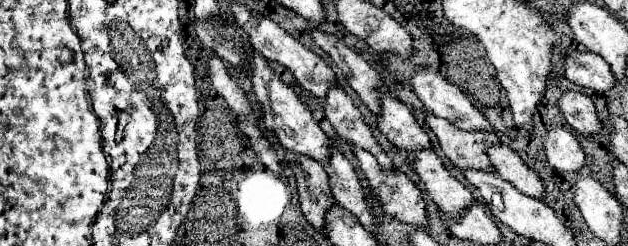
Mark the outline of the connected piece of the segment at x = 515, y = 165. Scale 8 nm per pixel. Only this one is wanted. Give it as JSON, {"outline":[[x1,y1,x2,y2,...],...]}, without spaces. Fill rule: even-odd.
{"outline":[[499,145,499,147,491,147,489,151,489,159,493,163,493,167,497,169,497,173,509,181,515,189,519,189,521,193,535,197,535,199,543,199,545,197,545,185,541,181,541,177,525,165,525,161,519,157,519,153,515,153,513,149]]}

